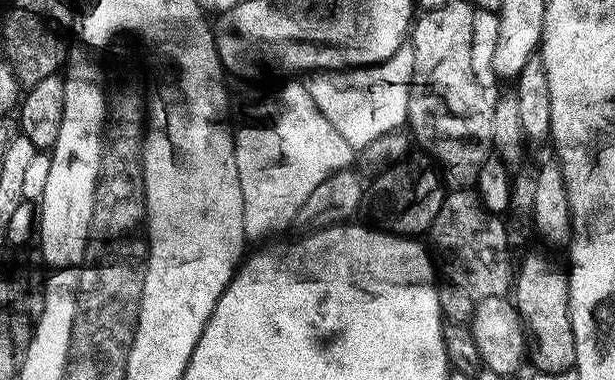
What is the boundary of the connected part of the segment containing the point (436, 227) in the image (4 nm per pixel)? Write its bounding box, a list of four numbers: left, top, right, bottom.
[429,190,515,303]

